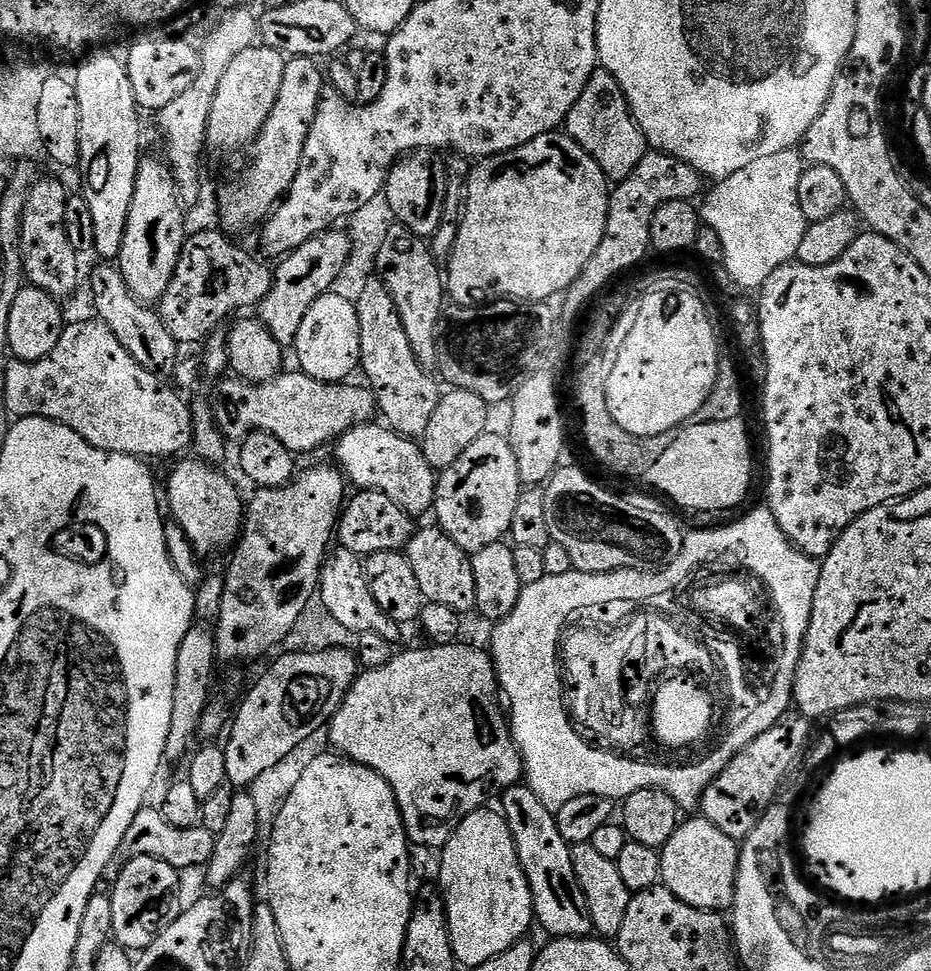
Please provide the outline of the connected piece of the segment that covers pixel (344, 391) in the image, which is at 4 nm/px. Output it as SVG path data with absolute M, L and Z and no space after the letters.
M299 370L288 371L261 384L231 378L217 386L215 423L229 441L243 441L253 432L269 432L293 454L312 452L323 444L331 445L351 428L369 423L377 415L376 396L367 386L359 388L353 382L327 384Z

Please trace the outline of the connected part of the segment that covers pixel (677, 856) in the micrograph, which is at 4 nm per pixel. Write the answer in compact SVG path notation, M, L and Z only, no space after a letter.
M703 818L697 820L685 819L677 827L673 836L664 844L660 852L660 878L663 887L669 888L682 902L686 902L695 908L723 913L724 908L731 909L736 900L738 881L736 875L740 872L740 847L737 841L732 840L718 826Z

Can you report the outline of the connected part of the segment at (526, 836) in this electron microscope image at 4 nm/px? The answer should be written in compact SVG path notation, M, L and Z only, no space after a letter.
M527 786L505 788L502 799L504 799L502 815L508 821L510 834L514 834L518 858L522 862L522 870L526 874L528 885L532 891L532 904L536 908L535 919L538 921L539 927L541 924L549 932L549 937L564 936L564 930L560 930L560 928L564 928L564 847L568 843L558 830L558 822L553 809L542 806L542 802L538 802L536 795Z

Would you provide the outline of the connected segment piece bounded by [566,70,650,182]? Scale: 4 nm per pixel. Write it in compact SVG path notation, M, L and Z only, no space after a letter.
M603 70L592 75L578 102L574 102L566 121L566 132L579 142L590 158L594 158L594 162L598 162L609 182L625 180L650 151L647 138L632 117L624 91L616 79Z

